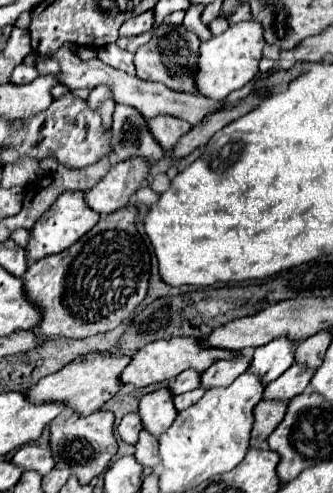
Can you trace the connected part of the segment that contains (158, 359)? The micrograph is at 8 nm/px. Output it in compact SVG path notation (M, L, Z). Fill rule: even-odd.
M170 338L170 340L156 340L146 344L144 348L140 348L134 356L132 362L126 366L126 370L122 372L120 380L124 384L134 384L134 386L150 386L150 384L158 384L164 380L172 380L176 378L180 372L184 370L196 370L196 372L204 372L210 364L214 364L220 358L236 358L234 350L222 350L222 348L206 348L202 340L198 338Z

